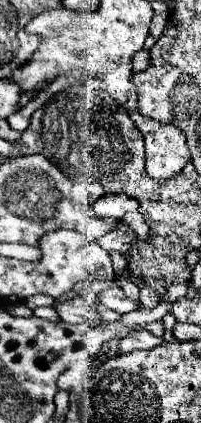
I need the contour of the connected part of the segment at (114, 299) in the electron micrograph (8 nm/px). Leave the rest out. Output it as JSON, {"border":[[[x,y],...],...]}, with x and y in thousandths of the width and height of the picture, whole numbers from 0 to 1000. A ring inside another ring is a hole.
{"border":[[[542,678],[532,688],[502,688],[493,693],[493,712],[522,726],[542,726],[542,730],[562,730],[582,740],[612,740],[612,745],[652,740],[652,735],[672,735],[692,726],[692,712],[632,707],[632,697],[612,693],[612,683],[592,683],[592,678]]]}

